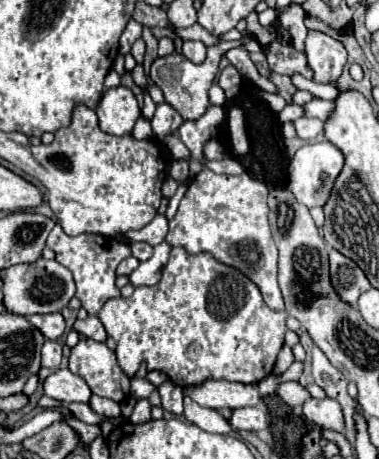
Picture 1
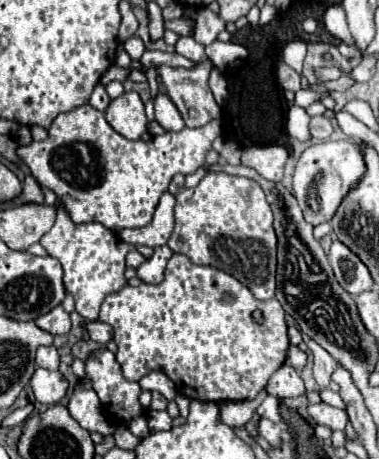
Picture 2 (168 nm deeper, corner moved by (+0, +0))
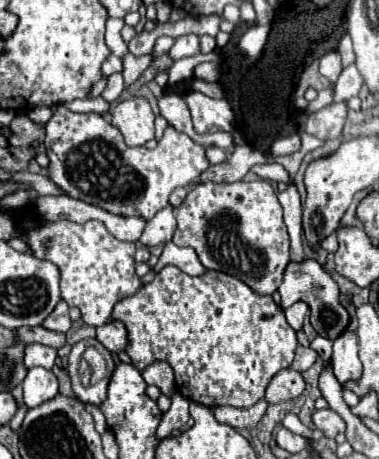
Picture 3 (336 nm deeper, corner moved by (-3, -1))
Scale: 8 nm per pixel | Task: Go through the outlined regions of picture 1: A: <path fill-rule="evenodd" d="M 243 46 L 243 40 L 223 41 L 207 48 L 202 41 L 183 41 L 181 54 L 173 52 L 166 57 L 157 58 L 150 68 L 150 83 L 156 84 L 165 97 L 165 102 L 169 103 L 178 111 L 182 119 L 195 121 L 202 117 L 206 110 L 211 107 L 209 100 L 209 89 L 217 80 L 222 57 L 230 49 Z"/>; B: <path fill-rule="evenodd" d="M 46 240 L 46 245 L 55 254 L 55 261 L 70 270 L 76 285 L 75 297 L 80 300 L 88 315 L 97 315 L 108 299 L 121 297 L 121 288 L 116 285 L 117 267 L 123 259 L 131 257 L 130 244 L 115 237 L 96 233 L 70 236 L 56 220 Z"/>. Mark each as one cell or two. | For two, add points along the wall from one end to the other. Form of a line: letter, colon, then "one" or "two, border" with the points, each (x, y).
A: two, border (208, 48), (205, 57), (198, 63), (189, 60), (181, 54)
B: one

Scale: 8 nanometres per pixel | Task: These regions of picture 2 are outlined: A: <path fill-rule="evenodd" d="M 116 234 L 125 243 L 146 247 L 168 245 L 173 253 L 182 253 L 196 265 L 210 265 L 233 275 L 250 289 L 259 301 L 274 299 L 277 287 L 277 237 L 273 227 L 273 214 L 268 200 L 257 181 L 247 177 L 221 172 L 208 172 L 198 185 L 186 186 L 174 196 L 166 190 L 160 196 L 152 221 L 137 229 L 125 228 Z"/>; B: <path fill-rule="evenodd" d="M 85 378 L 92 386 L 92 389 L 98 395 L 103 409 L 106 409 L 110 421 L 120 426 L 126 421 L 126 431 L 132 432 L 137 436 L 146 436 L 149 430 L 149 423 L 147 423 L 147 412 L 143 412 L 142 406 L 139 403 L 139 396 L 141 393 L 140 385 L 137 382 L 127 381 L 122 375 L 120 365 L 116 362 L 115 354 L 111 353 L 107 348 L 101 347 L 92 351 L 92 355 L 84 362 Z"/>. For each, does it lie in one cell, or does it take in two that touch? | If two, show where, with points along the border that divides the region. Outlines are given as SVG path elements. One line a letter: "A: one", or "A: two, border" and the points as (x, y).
A: two, border (175, 196), (173, 207), (174, 221), (166, 241), (167, 244)
B: one

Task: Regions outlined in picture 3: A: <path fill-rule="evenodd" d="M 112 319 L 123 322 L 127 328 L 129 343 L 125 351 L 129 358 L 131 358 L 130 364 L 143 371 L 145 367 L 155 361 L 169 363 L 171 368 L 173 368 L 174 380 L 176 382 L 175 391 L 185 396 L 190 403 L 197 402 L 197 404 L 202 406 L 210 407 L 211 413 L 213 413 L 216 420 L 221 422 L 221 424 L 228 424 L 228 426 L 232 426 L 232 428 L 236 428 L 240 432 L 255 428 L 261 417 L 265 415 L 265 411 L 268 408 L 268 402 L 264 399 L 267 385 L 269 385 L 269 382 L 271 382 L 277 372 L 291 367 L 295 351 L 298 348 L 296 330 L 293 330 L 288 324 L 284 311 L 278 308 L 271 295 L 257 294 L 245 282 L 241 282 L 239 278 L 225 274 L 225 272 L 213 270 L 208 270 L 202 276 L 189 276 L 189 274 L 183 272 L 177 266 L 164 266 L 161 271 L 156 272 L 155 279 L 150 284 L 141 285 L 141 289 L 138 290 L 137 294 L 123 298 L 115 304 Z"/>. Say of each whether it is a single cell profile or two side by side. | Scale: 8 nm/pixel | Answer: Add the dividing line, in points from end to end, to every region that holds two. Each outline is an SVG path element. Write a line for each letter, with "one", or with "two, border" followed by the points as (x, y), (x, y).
A: two, border (263, 399), (259, 399), (247, 407), (235, 407), (233, 405), (213, 405), (210, 407)

